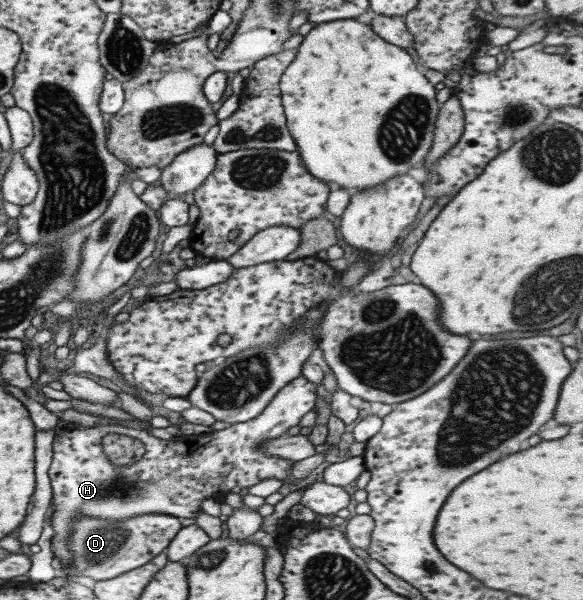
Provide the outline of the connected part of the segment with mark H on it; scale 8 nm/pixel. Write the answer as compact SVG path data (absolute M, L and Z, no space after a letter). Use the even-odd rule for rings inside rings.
M298 376L272 398L260 415L248 422L239 422L203 435L181 435L174 440L162 440L142 428L124 425L86 427L67 423L62 435L54 439L53 457L48 469L53 490L51 521L56 533L51 538L51 544L59 569L58 576L66 582L68 578L74 578L68 571L72 566L68 538L75 530L72 524L82 516L100 520L108 518L112 522L122 522L142 514L196 518L196 514L203 512L202 502L206 498L220 499L236 486L249 489L268 478L287 479L294 461L278 455L266 455L258 448L266 440L294 432L299 428L302 416L315 410L317 393L311 383L306 377ZM110 432L138 438L146 449L140 461L130 465L112 463L102 449L102 438Z

